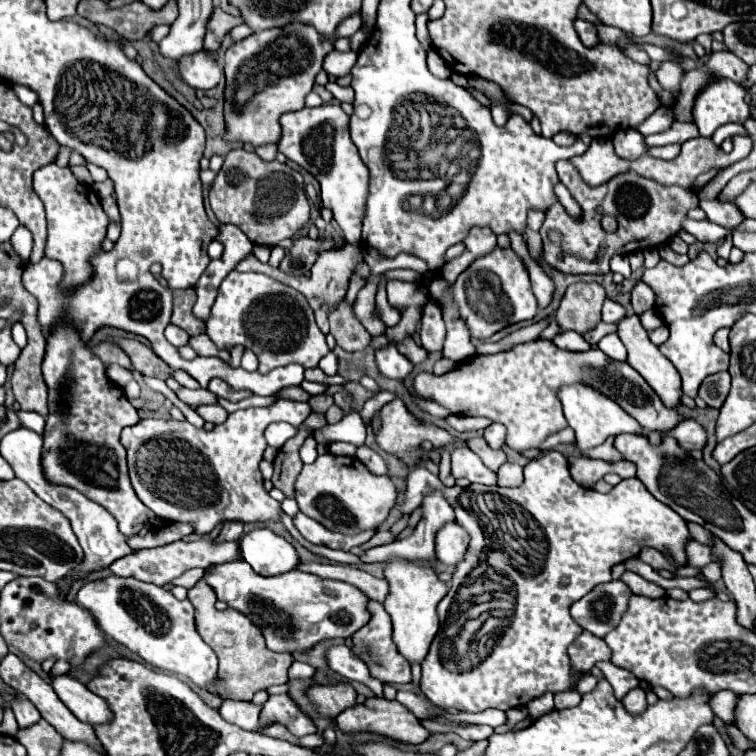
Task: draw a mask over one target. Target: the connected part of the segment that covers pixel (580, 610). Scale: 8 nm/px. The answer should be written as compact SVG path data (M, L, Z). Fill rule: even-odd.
M622 580L600 584L570 608L570 616L582 630L604 638L606 632L618 626L630 600L628 596L632 592Z

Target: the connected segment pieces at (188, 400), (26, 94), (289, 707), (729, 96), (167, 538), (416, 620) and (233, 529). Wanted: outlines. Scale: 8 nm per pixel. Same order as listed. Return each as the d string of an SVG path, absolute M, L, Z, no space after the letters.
M176 390L176 396L184 402L184 404L188 405L202 405L202 404L214 404L216 402L216 396L212 394L212 392L208 392L208 390Z
M14 84L14 92L20 96L22 102L26 102L26 106L34 106L36 100L38 100L36 92L30 90L30 88L26 88L26 86L18 86L18 84Z
M288 692L284 694L276 694L270 696L268 702L262 708L260 714L260 726L264 724L284 724L286 728L290 728L290 732L294 732L294 736L306 736L306 734L314 734L316 726L310 720L310 716L306 716L298 704L290 698Z
M720 78L712 80L706 90L702 90L694 104L694 120L698 124L700 136L710 138L716 128L728 122L744 122L750 116L750 108L744 100L746 92L740 84Z
M170 524L160 530L150 530L146 536L132 536L132 538L128 538L128 544L136 550L158 548L158 546L166 546L170 542L176 542L182 536L188 536L192 532L194 532L194 528L190 524Z
M388 558L384 562L384 578L390 584L384 608L392 616L394 642L398 646L398 652L410 662L422 662L426 658L430 642L440 628L436 606L448 594L448 584L438 578L428 562L414 562L406 558Z
M224 522L218 542L222 540L238 540L244 534L244 522Z

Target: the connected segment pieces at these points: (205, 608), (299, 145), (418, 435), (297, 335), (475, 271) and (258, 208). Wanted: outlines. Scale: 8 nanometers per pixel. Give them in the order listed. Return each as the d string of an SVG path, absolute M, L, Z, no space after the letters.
M200 580L194 588L188 590L188 600L194 604L194 610L196 610L198 634L216 652L216 656L220 660L218 678L214 684L208 686L208 692L212 692L220 698L249 702L256 692L266 690L274 684L288 682L288 668L294 662L292 654L268 650L262 630L248 616L244 616L242 612L238 612L234 608L218 612L214 608L214 604L216 604L214 590L204 580Z
M322 104L318 108L304 108L298 112L288 112L280 116L282 136L278 140L278 152L288 160L306 168L322 186L322 206L330 208L334 220L344 232L348 244L358 246L362 212L366 206L368 192L368 172L362 164L354 142L348 132L348 116L336 104Z
M394 398L394 400L388 402L386 406L382 406L382 410L380 410L380 422L382 422L382 424L380 424L380 430L374 432L376 444L378 444L384 452L396 456L402 464L406 464L406 466L410 466L410 468L412 468L412 464L418 462L418 458L420 458L420 452L418 452L418 450L420 450L420 444L422 444L424 440L432 442L434 448L444 448L444 446L458 444L458 440L452 438L446 430L438 428L436 424L430 424L430 422L424 422L424 420L416 418L416 416L406 408L406 404L404 404L400 398Z
M232 270L222 280L218 298L206 320L206 334L222 350L236 344L252 350L260 360L258 372L270 372L288 364L316 368L320 358L330 352L308 300L298 290L258 272L244 274Z
M496 246L486 256L476 258L452 284L452 292L472 336L482 340L490 338L492 334L510 324L532 320L538 308L536 298L532 294L528 270L522 258L512 248Z
M244 148L230 150L226 154L208 192L208 200L220 224L234 224L254 244L264 246L276 246L278 242L292 238L310 220L310 204L304 192L302 174L278 160L264 162Z

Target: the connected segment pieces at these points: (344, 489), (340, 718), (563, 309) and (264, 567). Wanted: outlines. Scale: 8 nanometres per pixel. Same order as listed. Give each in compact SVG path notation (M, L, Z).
M322 454L316 462L306 464L294 484L294 500L300 512L324 524L328 530L342 534L358 534L368 528L378 528L386 522L388 512L396 504L396 486L390 476L374 476L354 456Z
M368 698L364 704L358 704L358 706L352 706L352 708L346 708L344 712L340 712L336 718L334 718L334 724L352 734L352 732L364 732L364 730L370 730L370 732L376 732L376 734L384 734L384 736L390 736L394 740L402 740L402 742L408 742L408 744L420 744L424 742L430 732L422 726L422 722L406 708L402 706L400 702L396 700L384 700L384 698Z
M578 282L568 286L554 316L556 324L560 326L558 334L566 330L574 330L578 334L592 330L600 322L600 308L604 300L606 292L596 282Z
M256 528L238 540L240 556L262 576L276 576L296 568L298 554L290 542L270 528Z

